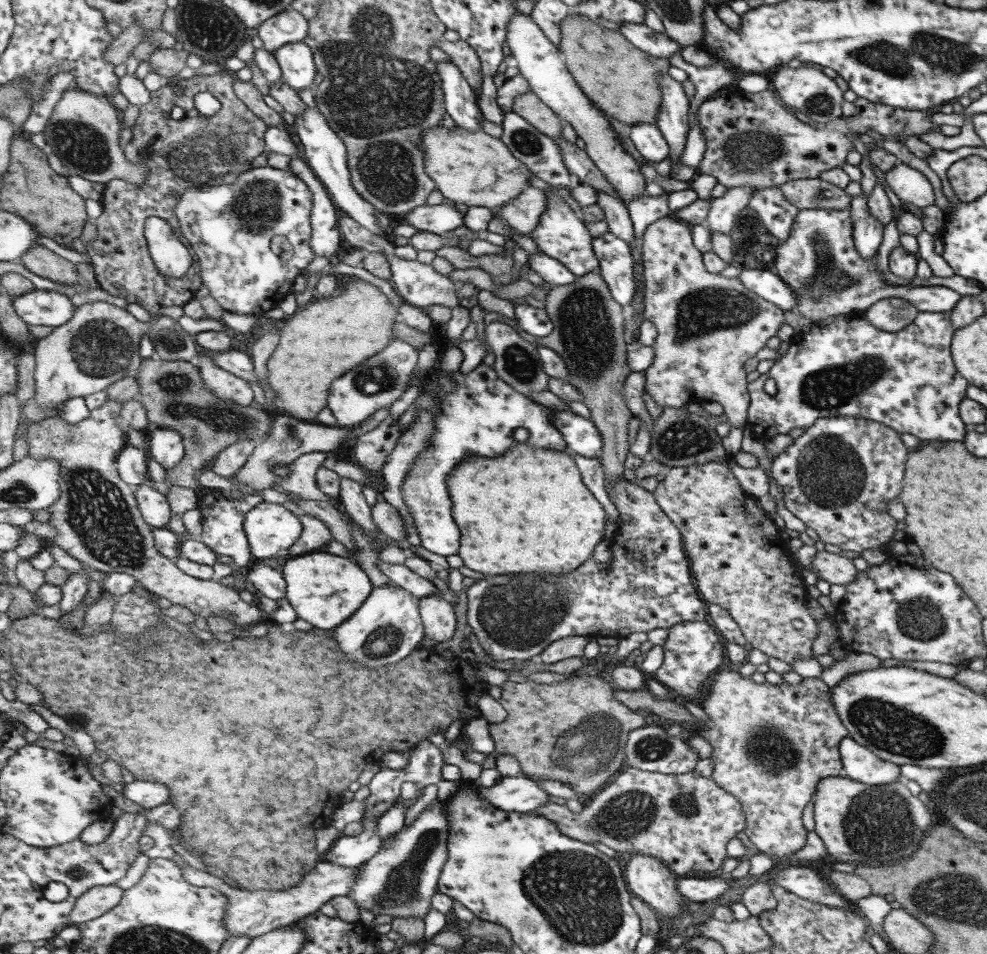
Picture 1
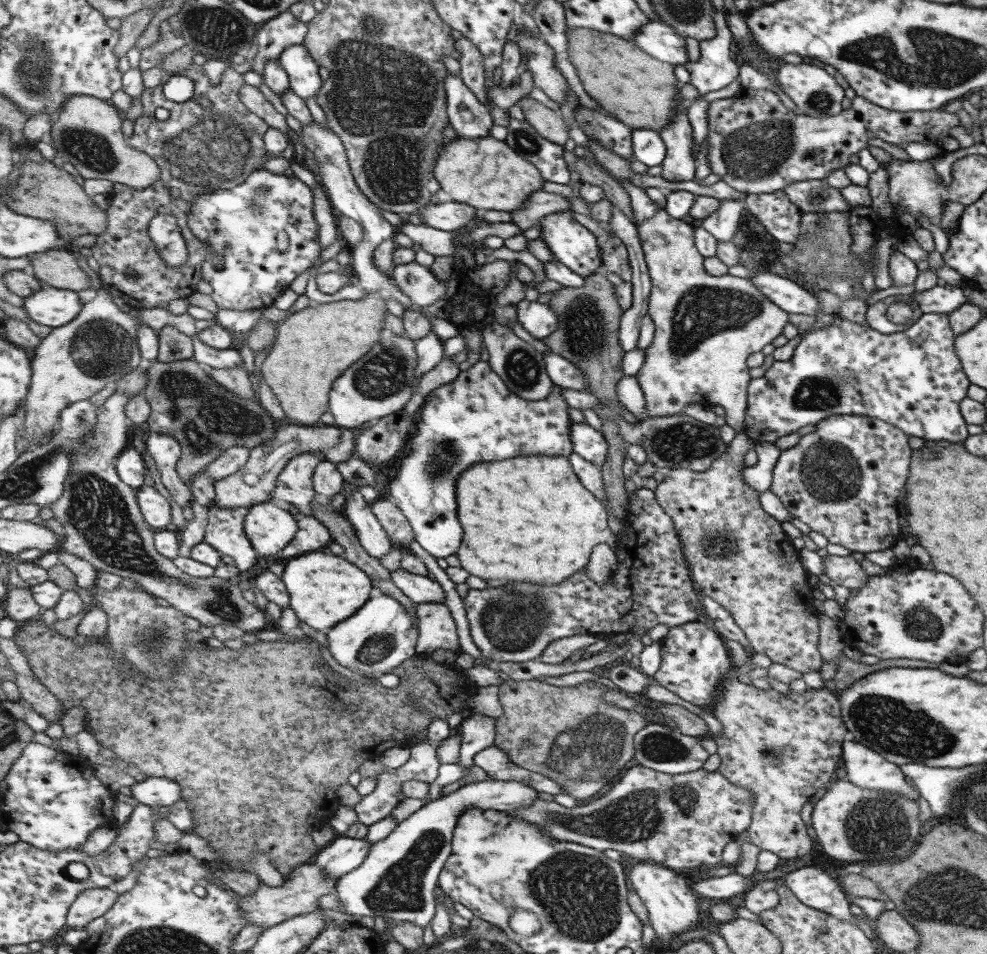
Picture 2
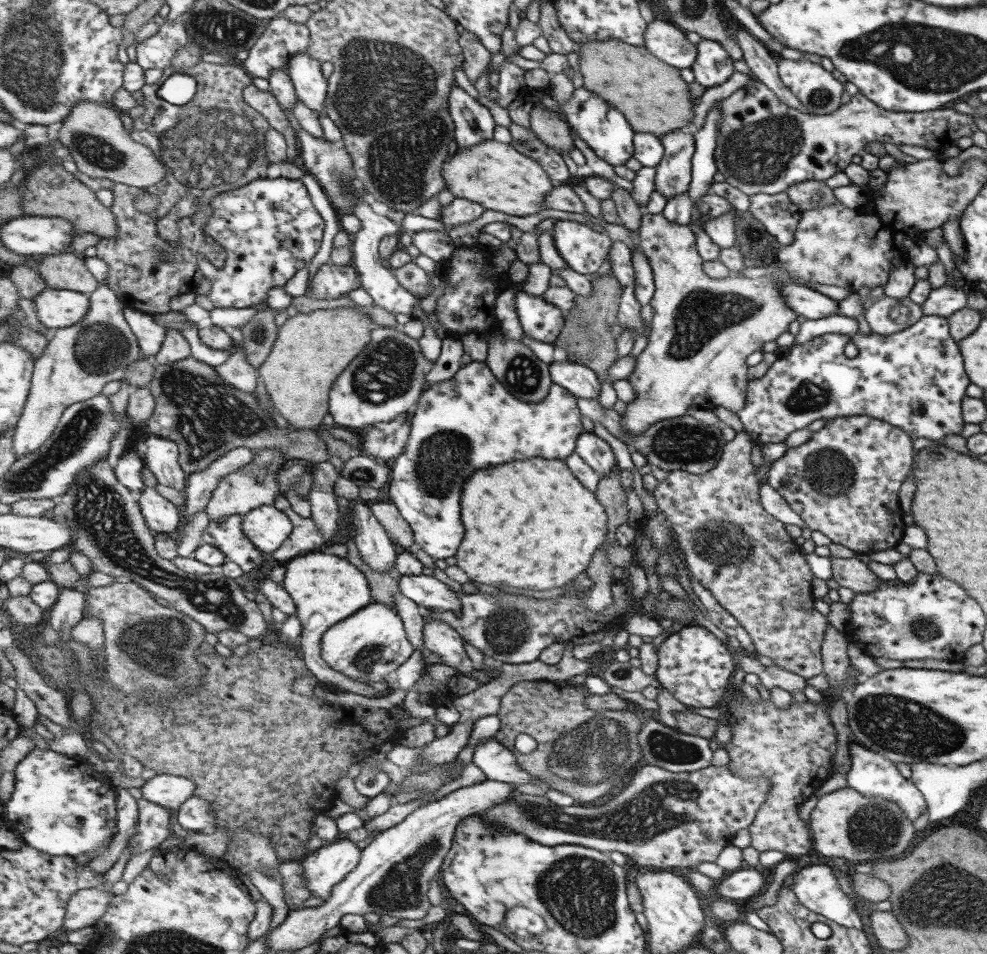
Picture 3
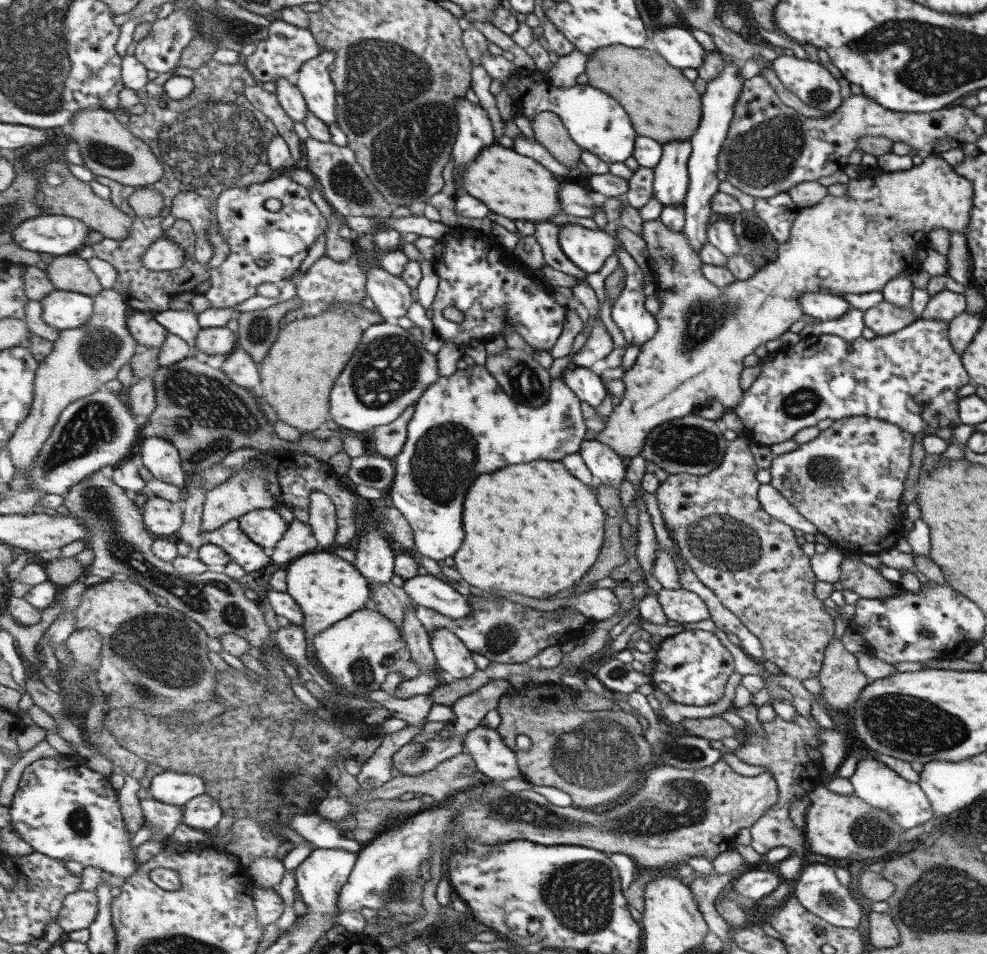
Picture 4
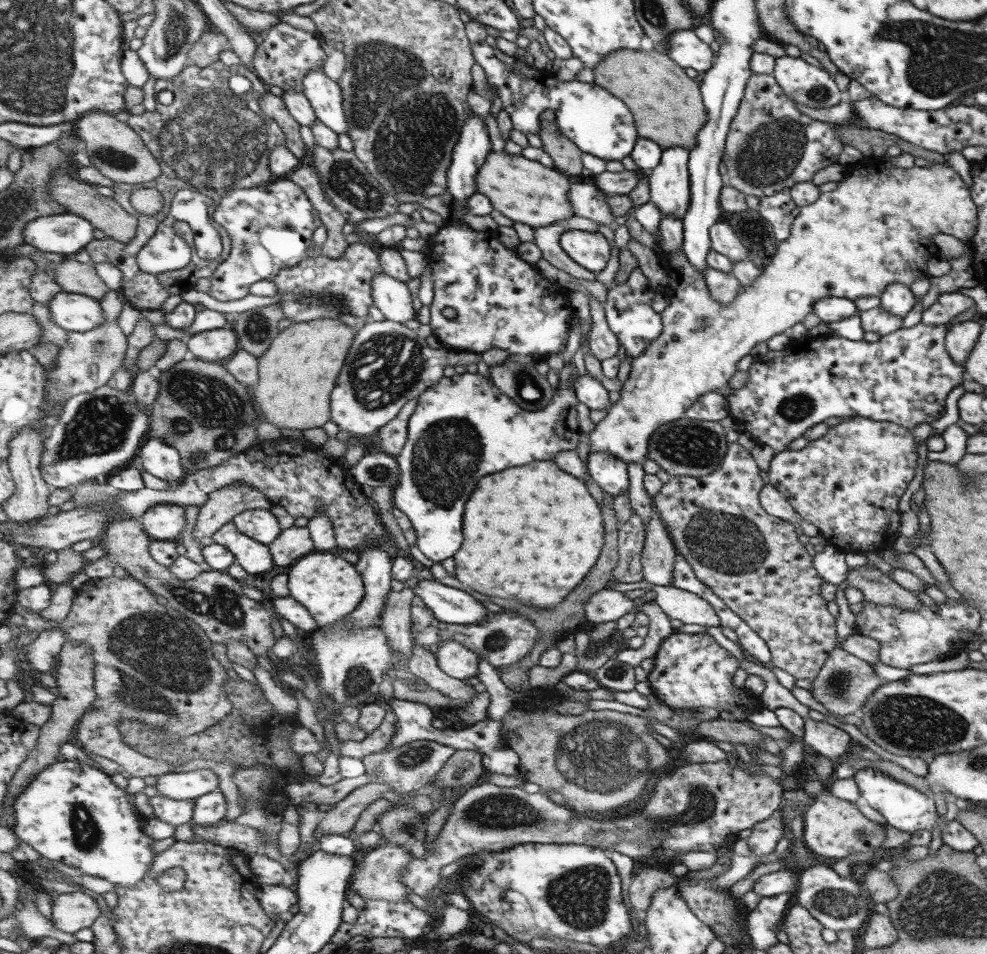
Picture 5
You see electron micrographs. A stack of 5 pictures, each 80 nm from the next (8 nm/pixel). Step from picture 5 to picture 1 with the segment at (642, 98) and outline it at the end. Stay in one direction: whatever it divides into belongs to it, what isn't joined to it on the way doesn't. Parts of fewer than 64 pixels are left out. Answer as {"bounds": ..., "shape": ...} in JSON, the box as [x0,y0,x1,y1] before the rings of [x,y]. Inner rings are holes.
{"bounds":[556,14,670,125],"shape":[[[569,14],[559,23],[560,39],[556,44],[563,53],[564,62],[577,86],[588,96],[604,114],[612,116],[619,122],[634,125],[638,122],[651,123],[656,119],[660,92],[658,76],[670,66],[666,58],[655,58],[635,48],[621,33],[606,29],[595,22],[589,22],[585,16]]]}

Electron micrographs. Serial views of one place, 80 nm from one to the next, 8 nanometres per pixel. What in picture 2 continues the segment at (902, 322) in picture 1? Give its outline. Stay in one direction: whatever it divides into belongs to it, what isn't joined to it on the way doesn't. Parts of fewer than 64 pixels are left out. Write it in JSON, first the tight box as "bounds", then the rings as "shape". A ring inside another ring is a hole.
{"bounds":[865,296,921,334],"shape":[[[887,296],[883,300],[877,300],[872,304],[866,305],[865,320],[871,329],[883,334],[889,334],[892,332],[899,332],[905,330],[909,325],[912,325],[920,316],[921,311],[917,306],[917,303],[912,300],[911,296]],[[891,302],[903,302],[903,304],[909,304],[913,310],[911,310],[911,320],[905,322],[905,324],[893,324],[891,320],[887,320],[885,312],[887,312],[887,306]]]}

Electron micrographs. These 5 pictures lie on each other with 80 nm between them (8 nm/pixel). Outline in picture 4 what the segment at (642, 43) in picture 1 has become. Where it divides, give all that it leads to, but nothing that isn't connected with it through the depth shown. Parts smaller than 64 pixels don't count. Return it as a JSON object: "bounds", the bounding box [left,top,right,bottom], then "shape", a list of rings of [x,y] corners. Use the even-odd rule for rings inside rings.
{"bounds":[649,25,706,69],"shape":[[[665,25],[651,30],[649,36],[655,52],[678,69],[701,66],[706,51],[695,41],[690,29],[684,26]]]}

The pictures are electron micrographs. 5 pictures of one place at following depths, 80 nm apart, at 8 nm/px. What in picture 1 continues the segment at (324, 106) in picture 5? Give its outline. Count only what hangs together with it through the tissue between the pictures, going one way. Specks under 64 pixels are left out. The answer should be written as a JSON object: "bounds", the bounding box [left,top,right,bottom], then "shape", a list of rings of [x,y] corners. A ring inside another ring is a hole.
{"bounds":[274,42,318,92],"shape":[[[304,42],[289,43],[279,47],[274,55],[283,71],[283,79],[297,92],[315,87],[313,80],[317,76],[318,68],[312,47]]]}

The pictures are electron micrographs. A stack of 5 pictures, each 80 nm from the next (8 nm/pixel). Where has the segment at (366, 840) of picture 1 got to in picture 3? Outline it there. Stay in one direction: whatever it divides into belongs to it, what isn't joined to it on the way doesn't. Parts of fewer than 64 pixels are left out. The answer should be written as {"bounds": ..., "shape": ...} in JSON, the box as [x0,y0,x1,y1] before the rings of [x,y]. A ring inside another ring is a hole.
{"bounds":[301,838,362,902],"shape":[[[346,838],[309,853],[301,863],[306,870],[306,883],[312,896],[327,902],[333,888],[361,862],[362,854],[358,843]]]}

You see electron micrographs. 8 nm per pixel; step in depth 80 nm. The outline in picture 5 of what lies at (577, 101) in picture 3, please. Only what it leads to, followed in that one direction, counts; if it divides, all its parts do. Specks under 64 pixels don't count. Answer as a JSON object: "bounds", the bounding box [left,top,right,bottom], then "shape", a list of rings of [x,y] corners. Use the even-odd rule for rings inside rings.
{"bounds":[472,42,637,161],"shape":[[[485,42],[473,44],[472,51],[476,63],[485,69],[490,84],[499,90],[502,106],[512,114],[515,129],[539,135],[542,115],[550,110],[554,112],[554,125],[557,125],[558,131],[582,153],[592,154],[604,161],[620,161],[632,151],[637,137],[633,118],[625,103],[604,87],[575,79],[563,82],[551,70],[529,67],[527,63],[520,62],[518,56],[507,56]]]}

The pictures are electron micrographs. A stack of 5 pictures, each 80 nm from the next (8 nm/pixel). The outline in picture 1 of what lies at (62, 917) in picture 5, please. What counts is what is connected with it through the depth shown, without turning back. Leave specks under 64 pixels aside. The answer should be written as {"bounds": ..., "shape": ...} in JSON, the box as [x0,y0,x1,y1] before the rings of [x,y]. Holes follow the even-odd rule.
{"bounds":[71,885,124,925],"shape":[[[103,885],[95,886],[77,899],[77,904],[71,915],[72,925],[86,923],[113,910],[119,906],[124,897],[121,886]]]}

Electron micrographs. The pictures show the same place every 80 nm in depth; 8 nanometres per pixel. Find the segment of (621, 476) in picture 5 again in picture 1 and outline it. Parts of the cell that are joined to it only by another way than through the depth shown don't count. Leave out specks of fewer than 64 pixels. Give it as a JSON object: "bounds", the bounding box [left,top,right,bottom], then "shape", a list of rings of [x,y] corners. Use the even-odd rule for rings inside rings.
{"bounds":[552,410,602,458],"shape":[[[552,410],[552,422],[563,434],[567,450],[585,458],[599,457],[602,447],[600,434],[589,420],[568,410]]]}

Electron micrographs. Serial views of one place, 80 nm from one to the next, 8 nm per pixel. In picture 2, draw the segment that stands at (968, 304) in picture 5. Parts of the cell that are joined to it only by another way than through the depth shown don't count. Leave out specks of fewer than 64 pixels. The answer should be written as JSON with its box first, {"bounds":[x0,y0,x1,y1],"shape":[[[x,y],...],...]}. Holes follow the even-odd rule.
{"bounds":[910,285,967,315],"shape":[[[936,285],[934,288],[929,288],[929,290],[923,290],[919,294],[910,296],[917,303],[919,310],[923,314],[937,313],[948,315],[958,306],[967,302],[965,292],[959,287],[950,285]]]}

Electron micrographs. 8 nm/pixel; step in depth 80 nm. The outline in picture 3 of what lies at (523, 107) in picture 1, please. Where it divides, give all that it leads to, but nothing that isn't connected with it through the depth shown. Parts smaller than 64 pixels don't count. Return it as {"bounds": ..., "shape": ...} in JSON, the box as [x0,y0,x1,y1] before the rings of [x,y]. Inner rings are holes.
{"bounds":[530,106,573,150],"shape":[[[533,106],[530,110],[530,124],[533,132],[546,142],[551,148],[563,150],[573,147],[573,137],[566,123],[561,121],[556,112],[543,107]]]}

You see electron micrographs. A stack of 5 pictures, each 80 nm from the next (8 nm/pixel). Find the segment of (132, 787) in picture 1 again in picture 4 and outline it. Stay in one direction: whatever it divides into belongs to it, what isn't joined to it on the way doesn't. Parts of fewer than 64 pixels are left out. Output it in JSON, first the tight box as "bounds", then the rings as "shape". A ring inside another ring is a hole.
{"bounds":[149,771,207,806],"shape":[[[165,771],[152,778],[149,786],[152,798],[165,804],[184,806],[207,790],[207,781],[193,774]]]}

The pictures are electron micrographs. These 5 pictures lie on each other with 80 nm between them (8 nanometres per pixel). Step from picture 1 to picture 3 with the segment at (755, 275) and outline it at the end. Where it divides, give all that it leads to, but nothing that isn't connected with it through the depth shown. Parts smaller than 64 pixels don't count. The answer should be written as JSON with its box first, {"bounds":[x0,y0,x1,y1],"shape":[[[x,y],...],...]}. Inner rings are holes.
{"bounds":[779,284,838,320],"shape":[[[783,284],[779,295],[792,312],[809,320],[817,320],[838,314],[838,302],[799,284]]]}

